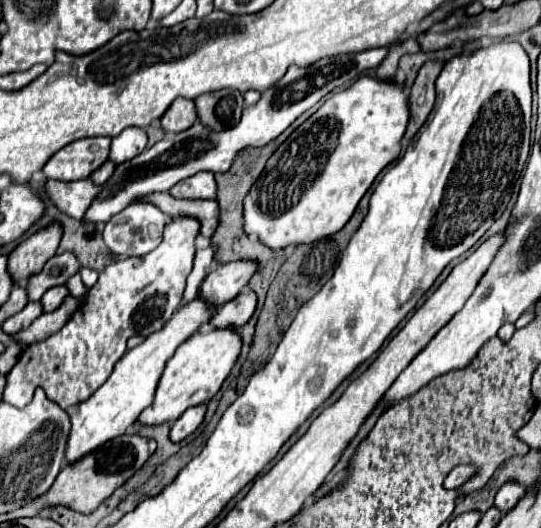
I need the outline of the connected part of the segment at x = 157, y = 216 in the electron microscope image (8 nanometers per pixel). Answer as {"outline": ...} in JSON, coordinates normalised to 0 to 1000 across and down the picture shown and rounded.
{"outline":[[[248,381],[196,422],[192,460],[222,487],[266,487],[296,464],[307,422],[296,396]]]}

